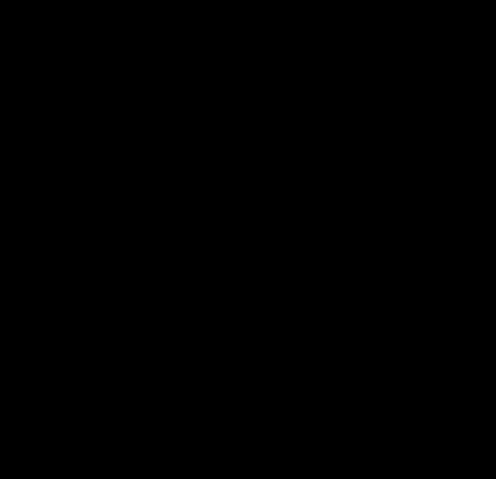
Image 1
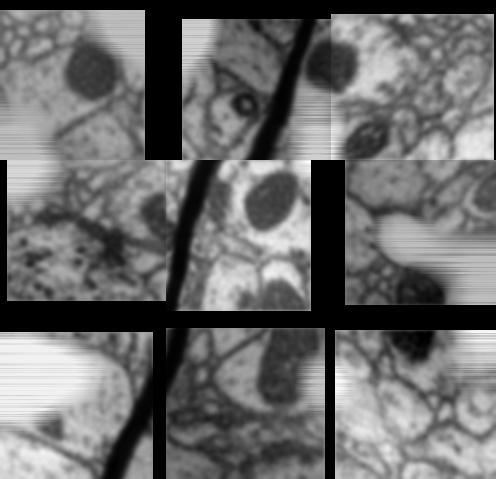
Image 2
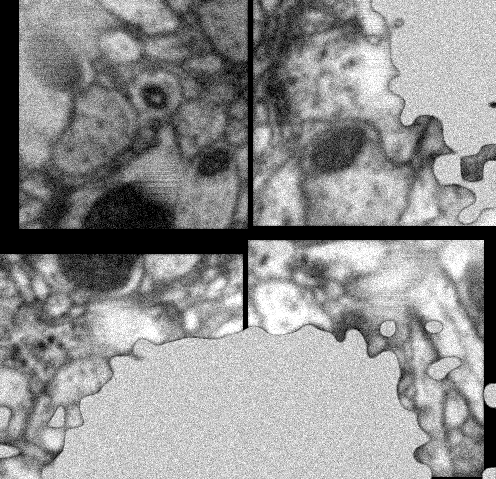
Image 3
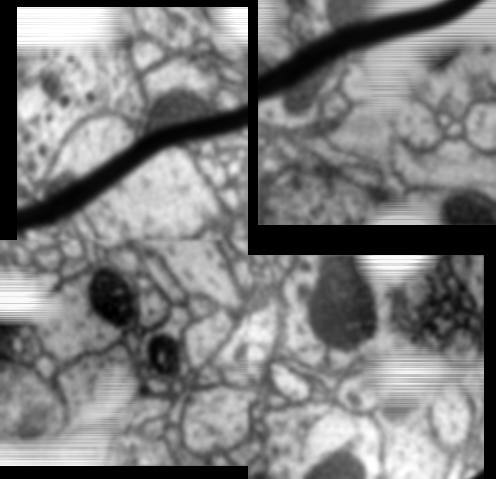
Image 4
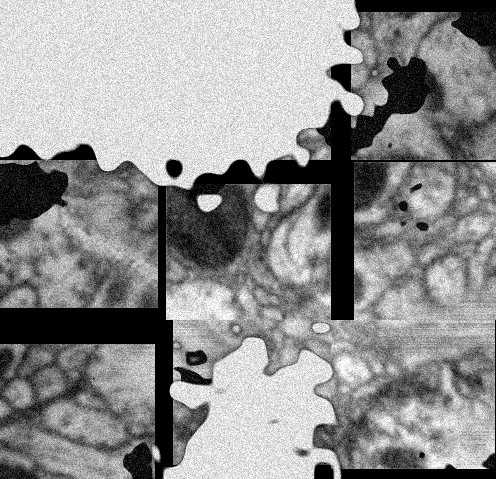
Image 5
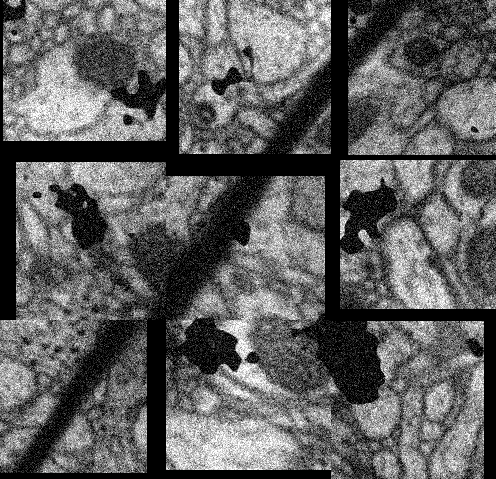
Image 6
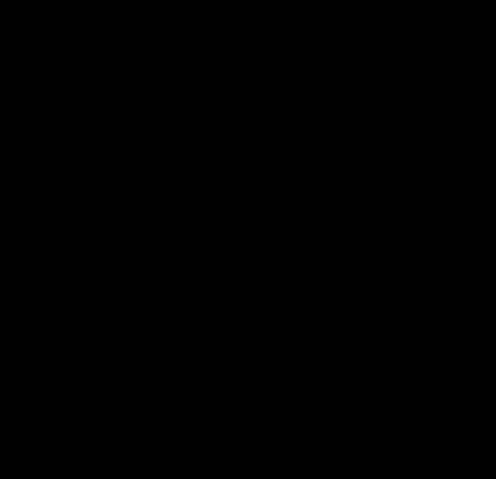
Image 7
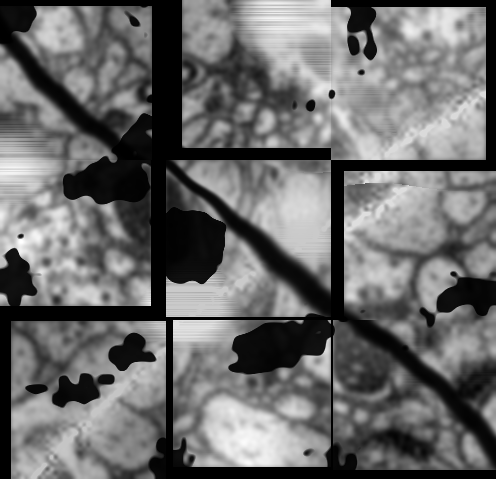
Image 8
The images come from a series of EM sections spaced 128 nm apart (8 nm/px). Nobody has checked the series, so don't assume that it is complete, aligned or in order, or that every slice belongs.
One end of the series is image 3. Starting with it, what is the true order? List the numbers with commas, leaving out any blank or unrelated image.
3, 6, 8, 2, 4, 5

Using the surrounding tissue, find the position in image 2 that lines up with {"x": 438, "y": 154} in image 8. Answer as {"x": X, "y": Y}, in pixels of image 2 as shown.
{"x": 454, "y": 155}

